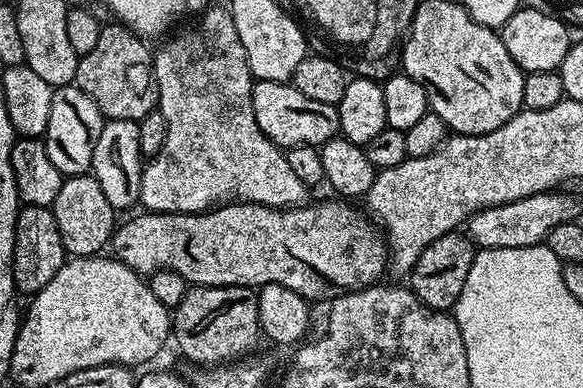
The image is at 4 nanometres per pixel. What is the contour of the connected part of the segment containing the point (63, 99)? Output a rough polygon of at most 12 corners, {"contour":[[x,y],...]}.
{"contour":[[75,84],[57,86],[42,141],[60,174],[91,171],[105,121]]}

